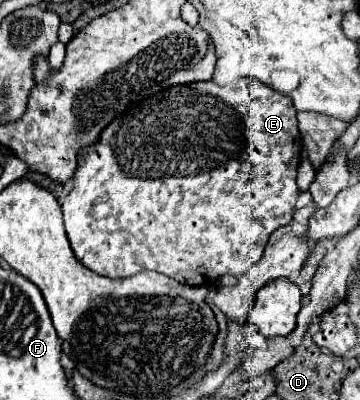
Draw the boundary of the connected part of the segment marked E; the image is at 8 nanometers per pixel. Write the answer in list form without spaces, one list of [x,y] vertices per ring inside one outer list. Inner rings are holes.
[[[243,78],[241,84],[235,84],[235,86],[217,86],[213,80],[181,84],[171,88],[171,92],[151,96],[149,100],[141,102],[137,108],[131,108],[125,116],[113,120],[103,130],[99,142],[85,148],[83,156],[79,156],[79,164],[73,176],[73,190],[65,196],[61,206],[65,232],[71,242],[73,254],[83,266],[109,278],[129,278],[143,270],[157,270],[161,274],[175,278],[181,284],[203,286],[207,282],[219,280],[225,274],[241,276],[263,256],[263,250],[271,232],[289,224],[289,220],[295,214],[295,204],[301,194],[297,188],[295,176],[297,176],[297,166],[301,164],[301,152],[303,152],[295,114],[297,110],[293,108],[293,102],[287,96],[283,96],[281,92],[273,92],[257,78]]]

